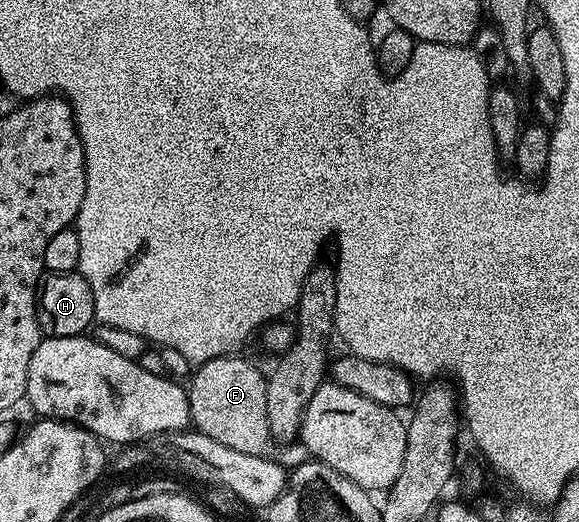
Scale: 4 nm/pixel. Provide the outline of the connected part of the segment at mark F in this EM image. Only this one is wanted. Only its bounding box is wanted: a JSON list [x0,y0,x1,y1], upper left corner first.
[187,355,271,456]

